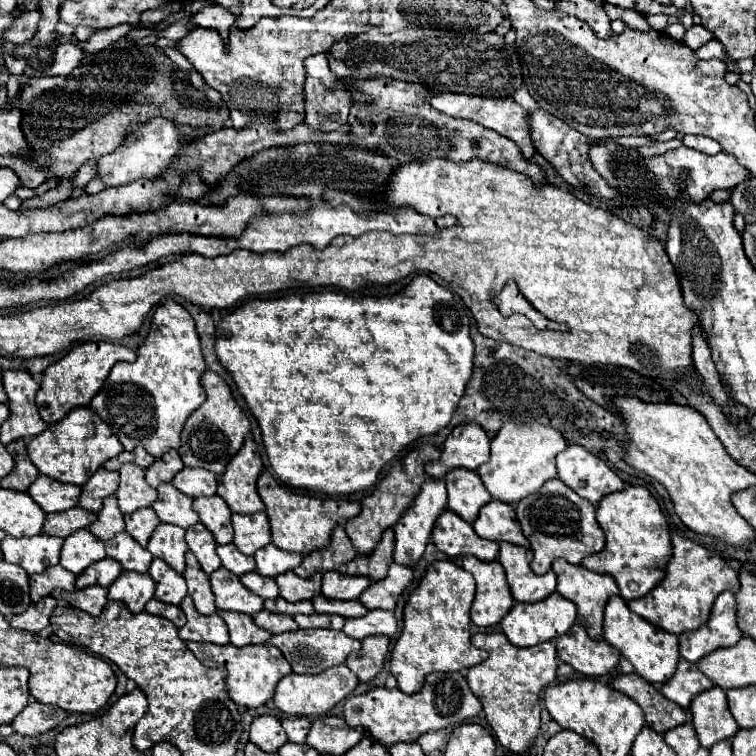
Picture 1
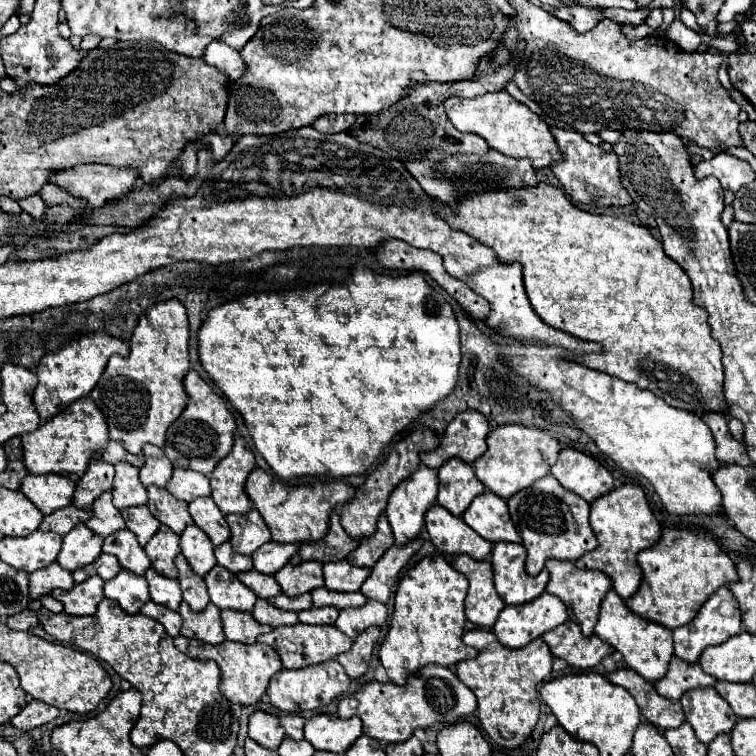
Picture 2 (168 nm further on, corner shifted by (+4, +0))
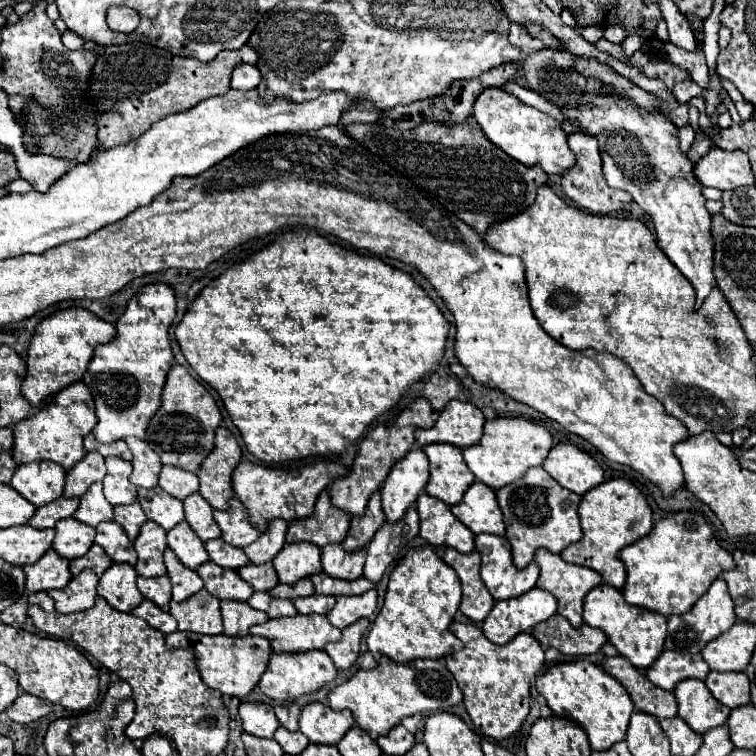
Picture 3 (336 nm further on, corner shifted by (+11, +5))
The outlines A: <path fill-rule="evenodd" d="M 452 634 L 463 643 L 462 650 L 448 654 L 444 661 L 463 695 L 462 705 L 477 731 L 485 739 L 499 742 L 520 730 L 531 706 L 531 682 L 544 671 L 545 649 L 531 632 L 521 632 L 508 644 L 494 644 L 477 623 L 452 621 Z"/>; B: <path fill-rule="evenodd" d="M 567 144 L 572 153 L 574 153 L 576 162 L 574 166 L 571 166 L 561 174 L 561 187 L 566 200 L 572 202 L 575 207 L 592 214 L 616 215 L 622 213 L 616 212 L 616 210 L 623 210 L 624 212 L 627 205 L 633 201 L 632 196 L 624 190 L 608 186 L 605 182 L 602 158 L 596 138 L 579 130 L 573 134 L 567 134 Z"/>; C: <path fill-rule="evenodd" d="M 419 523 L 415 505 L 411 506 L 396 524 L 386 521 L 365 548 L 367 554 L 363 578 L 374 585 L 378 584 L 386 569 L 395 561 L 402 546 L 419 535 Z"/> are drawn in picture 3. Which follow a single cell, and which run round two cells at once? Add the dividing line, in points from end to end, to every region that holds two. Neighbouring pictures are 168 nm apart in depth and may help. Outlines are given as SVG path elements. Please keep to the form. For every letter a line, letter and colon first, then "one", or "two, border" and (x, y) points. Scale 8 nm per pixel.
A: one
B: one
C: one

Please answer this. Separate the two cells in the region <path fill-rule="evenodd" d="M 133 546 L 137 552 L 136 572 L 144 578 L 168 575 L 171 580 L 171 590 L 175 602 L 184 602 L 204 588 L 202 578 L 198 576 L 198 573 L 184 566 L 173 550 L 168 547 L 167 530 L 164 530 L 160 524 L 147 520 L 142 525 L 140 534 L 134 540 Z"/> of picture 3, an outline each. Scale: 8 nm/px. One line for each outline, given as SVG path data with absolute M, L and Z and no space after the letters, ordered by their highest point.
M147 520L133 543L137 552L135 567L139 576L153 578L167 575L163 554L168 547L167 530L160 524Z
M166 547L163 554L167 575L171 580L171 590L175 602L184 602L204 588L202 578L195 570L184 566L183 562Z

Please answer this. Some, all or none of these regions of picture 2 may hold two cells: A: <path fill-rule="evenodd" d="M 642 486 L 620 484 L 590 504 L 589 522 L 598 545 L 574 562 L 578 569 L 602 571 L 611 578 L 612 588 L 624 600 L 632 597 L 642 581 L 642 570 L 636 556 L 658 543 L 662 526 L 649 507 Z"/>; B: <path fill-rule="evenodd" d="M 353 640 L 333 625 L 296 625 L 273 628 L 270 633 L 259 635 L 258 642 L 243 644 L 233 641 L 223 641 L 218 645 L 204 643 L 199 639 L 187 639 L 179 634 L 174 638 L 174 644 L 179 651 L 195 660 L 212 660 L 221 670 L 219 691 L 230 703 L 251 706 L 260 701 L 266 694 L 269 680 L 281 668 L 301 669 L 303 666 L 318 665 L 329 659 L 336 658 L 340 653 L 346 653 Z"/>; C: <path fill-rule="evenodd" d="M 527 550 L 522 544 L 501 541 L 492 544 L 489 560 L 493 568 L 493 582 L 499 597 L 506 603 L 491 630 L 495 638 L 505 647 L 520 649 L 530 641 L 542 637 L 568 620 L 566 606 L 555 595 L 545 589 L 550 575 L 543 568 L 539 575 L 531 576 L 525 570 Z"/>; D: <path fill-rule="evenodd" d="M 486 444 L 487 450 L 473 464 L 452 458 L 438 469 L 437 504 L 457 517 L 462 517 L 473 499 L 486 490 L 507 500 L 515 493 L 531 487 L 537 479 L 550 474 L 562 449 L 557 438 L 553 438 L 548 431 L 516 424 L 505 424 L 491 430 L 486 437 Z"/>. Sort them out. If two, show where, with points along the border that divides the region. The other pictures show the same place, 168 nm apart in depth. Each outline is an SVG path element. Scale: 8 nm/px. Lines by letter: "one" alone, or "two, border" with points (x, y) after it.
A: one
B: two, border (258, 642), (265, 642), (277, 653), (282, 667)
C: two, border (544, 592), (528, 602), (506, 605)
D: two, border (472, 464), (474, 475), (486, 489)

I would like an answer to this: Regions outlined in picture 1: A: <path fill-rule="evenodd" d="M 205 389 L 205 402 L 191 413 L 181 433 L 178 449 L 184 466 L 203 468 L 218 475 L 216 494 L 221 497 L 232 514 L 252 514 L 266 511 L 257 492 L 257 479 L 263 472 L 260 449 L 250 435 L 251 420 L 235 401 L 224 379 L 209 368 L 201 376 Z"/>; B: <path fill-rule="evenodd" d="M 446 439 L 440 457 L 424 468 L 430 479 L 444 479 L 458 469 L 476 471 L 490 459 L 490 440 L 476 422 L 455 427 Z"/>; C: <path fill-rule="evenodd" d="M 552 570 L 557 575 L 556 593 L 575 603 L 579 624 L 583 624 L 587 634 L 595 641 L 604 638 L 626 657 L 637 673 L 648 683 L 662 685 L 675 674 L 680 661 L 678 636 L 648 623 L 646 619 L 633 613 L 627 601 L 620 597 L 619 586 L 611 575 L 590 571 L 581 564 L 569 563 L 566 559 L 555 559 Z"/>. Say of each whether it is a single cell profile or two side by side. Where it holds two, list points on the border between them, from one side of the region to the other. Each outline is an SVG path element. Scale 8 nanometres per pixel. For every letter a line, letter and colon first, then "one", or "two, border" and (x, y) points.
A: two, border (249, 435), (244, 439), (240, 449), (228, 461), (219, 476)
B: one
C: two, border (619, 595), (614, 594), (604, 607), (602, 621), (603, 637)

